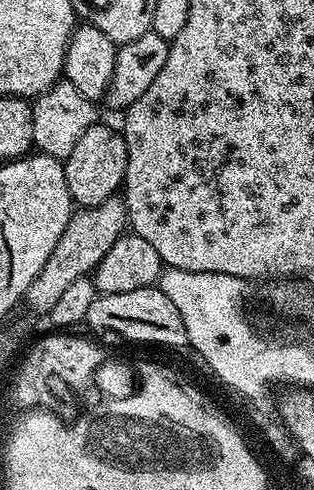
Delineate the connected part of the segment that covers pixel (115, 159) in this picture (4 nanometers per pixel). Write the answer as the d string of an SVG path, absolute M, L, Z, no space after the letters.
M104 123L88 127L64 161L64 179L68 179L68 191L75 206L91 209L115 196L123 188L127 167L128 147L121 132L117 128L109 129Z

